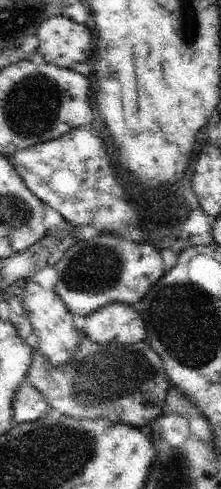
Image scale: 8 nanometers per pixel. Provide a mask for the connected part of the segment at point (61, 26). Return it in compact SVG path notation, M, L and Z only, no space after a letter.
M66 16L48 18L34 32L40 46L37 53L47 64L70 69L74 64L86 62L92 54L92 32Z

